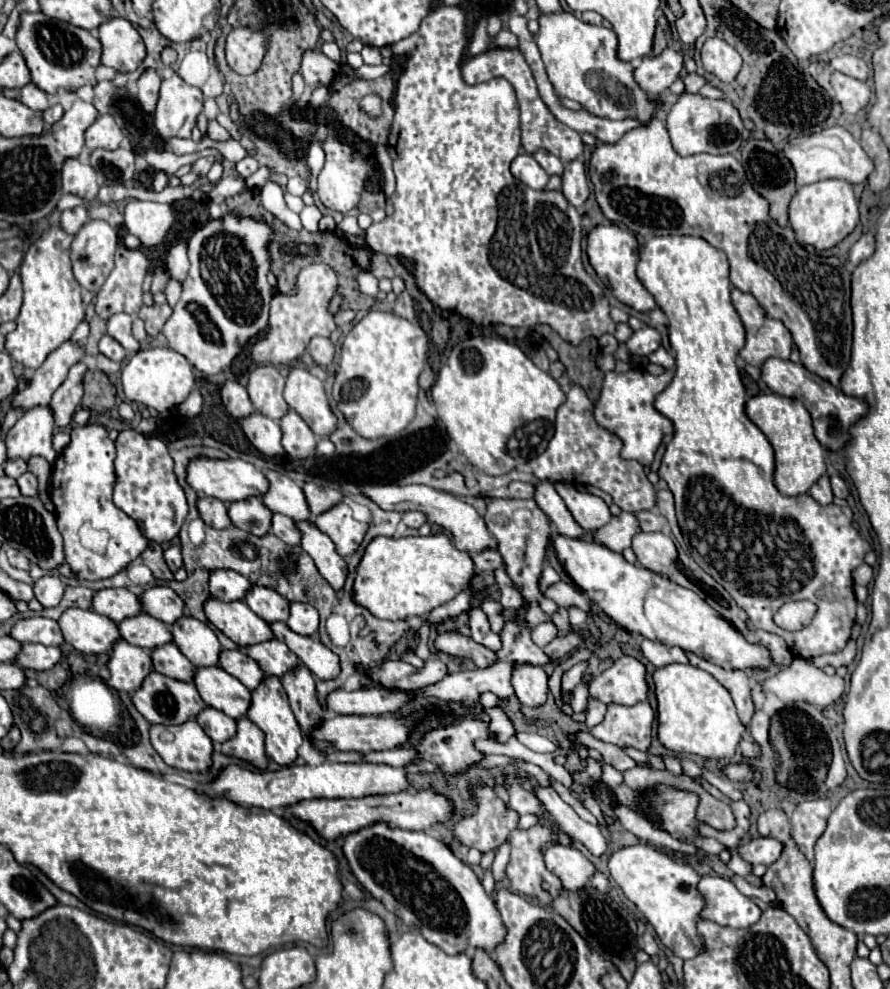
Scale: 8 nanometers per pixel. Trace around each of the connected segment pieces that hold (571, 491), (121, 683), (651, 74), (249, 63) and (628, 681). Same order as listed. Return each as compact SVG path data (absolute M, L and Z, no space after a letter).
M554 483L554 489L564 499L564 503L568 507L568 511L572 513L574 521L584 531L592 533L594 529L600 529L602 525L606 525L606 521L610 521L612 515L608 511L608 505L600 497L580 493L570 483Z
M120 639L114 643L110 651L108 669L112 675L108 679L108 687L132 693L140 689L142 681L152 671L152 657L142 647L130 645L124 639Z
M666 47L660 55L644 59L642 65L636 67L634 77L650 97L656 97L680 77L683 67L682 54Z
M232 29L226 39L226 61L236 73L251 75L260 67L268 44L267 37L252 29Z
M624 655L614 661L610 669L594 677L590 683L590 697L596 697L604 703L622 703L636 705L648 695L646 667L636 657Z

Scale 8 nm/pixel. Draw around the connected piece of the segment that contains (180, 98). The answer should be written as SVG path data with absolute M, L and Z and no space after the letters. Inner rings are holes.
M172 75L162 81L154 127L164 137L190 137L196 119L202 113L202 103L204 95L200 89L184 83L178 75Z

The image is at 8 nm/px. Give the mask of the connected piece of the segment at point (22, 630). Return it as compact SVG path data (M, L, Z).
M46 617L18 619L10 633L20 643L42 643L42 645L62 645L64 635L58 621Z

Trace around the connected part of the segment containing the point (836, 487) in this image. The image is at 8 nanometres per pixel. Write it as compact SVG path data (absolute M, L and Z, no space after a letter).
M838 475L830 477L830 485L832 485L832 491L834 491L834 497L840 497L840 499L848 497L848 487L842 481L842 477L838 477Z

